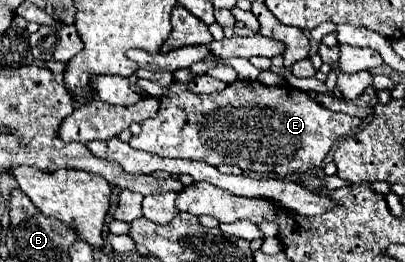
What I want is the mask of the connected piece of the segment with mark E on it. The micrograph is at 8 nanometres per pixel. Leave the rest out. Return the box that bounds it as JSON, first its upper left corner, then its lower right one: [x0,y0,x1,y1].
[129,80,361,178]

